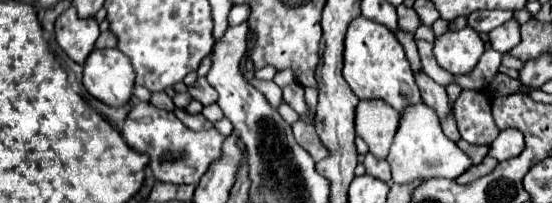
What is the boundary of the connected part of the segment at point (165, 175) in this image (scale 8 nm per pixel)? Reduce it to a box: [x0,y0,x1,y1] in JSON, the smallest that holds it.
[121,102,225,184]

